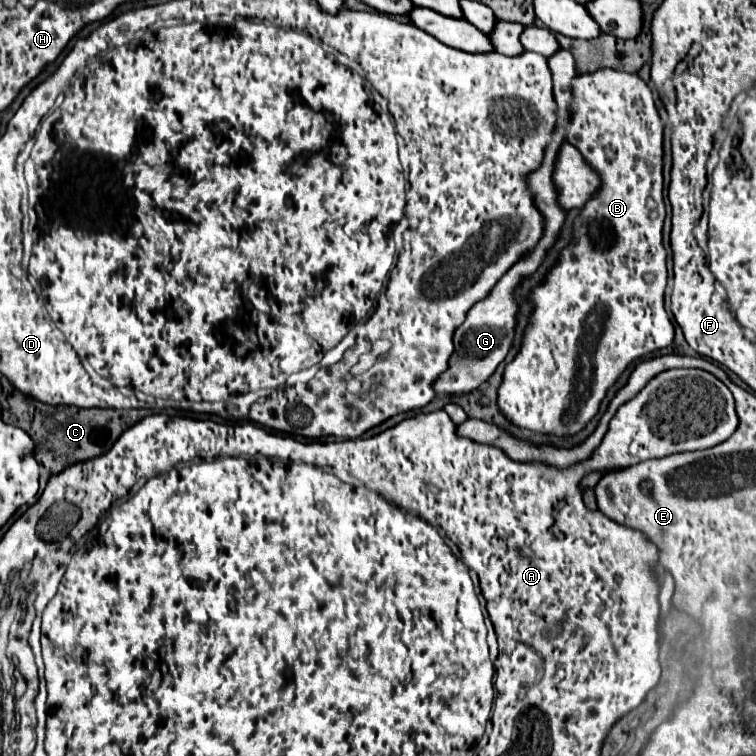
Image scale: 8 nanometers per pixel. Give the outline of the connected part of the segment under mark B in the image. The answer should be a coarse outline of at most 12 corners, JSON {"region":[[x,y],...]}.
{"region":[[574,78],[568,142],[602,186],[546,282],[498,406],[576,434],[664,310],[652,90]]}

